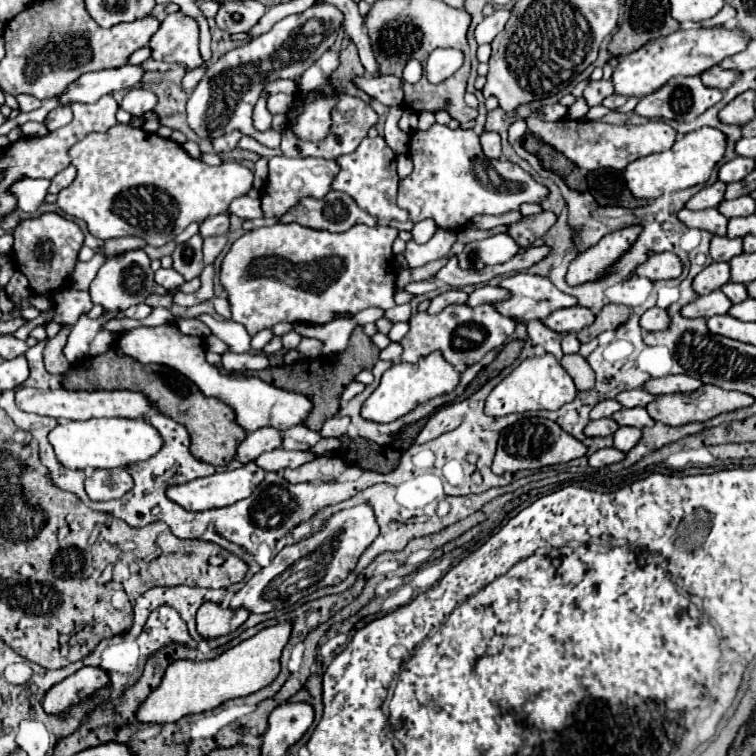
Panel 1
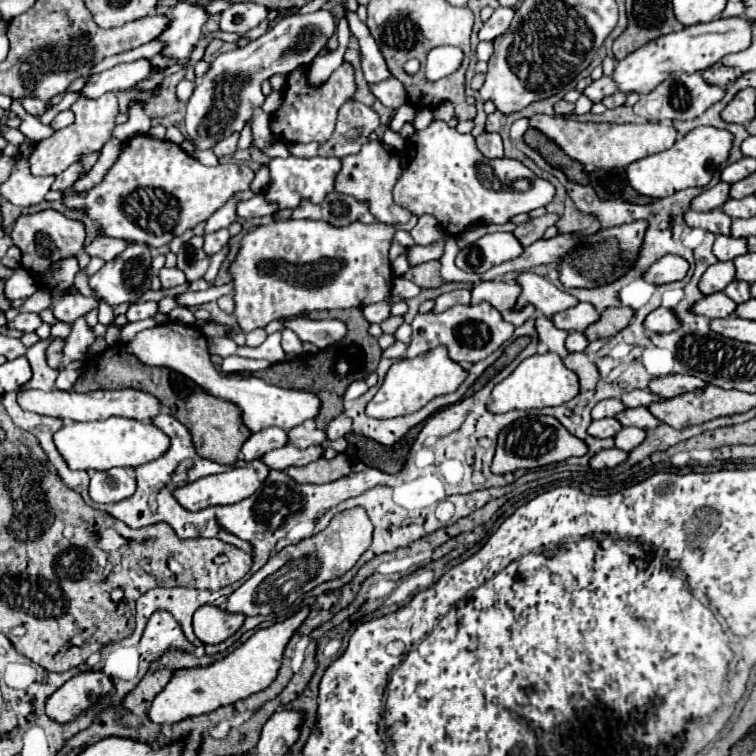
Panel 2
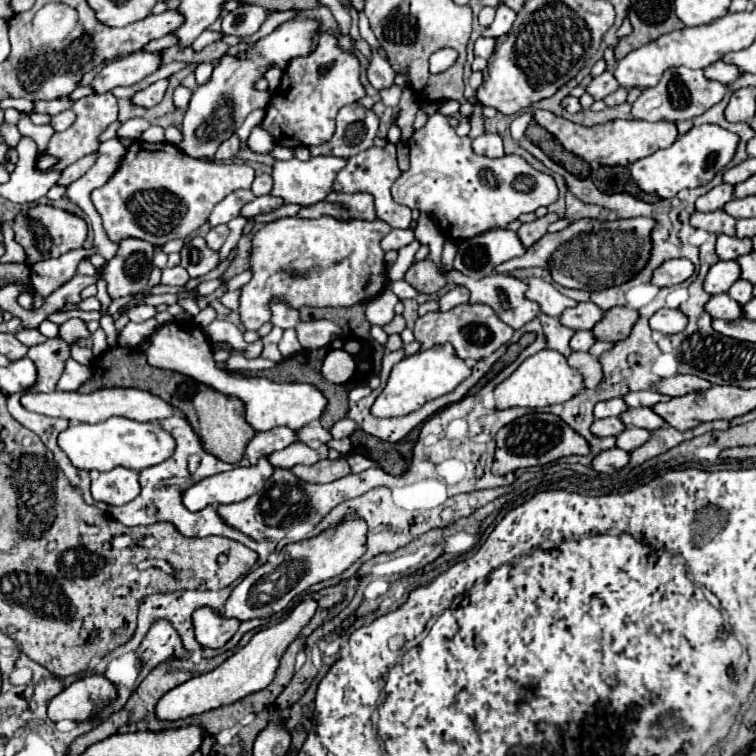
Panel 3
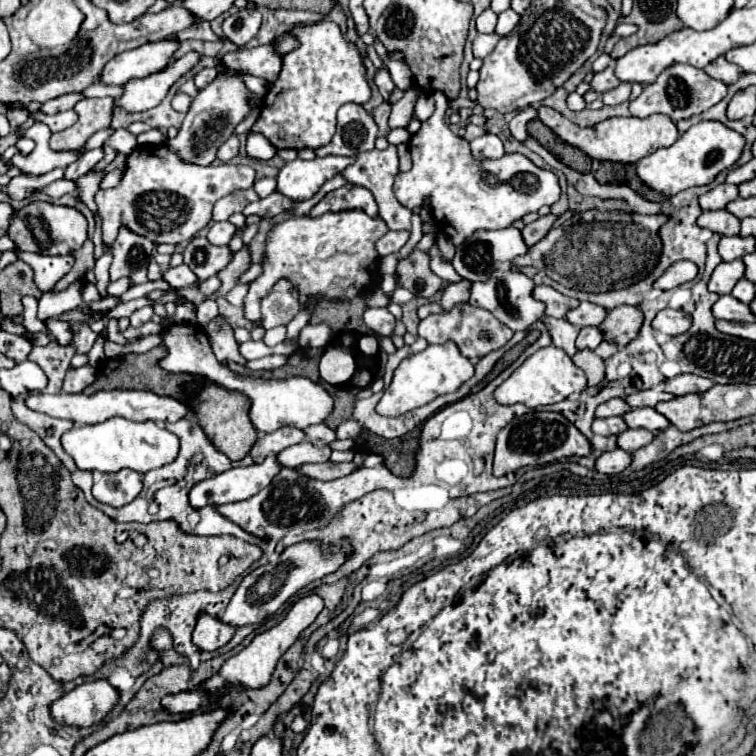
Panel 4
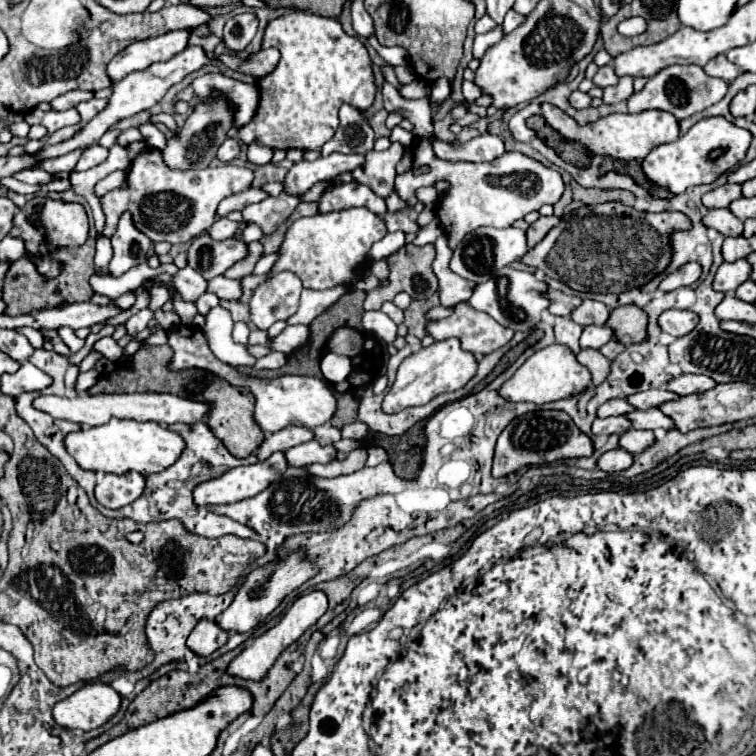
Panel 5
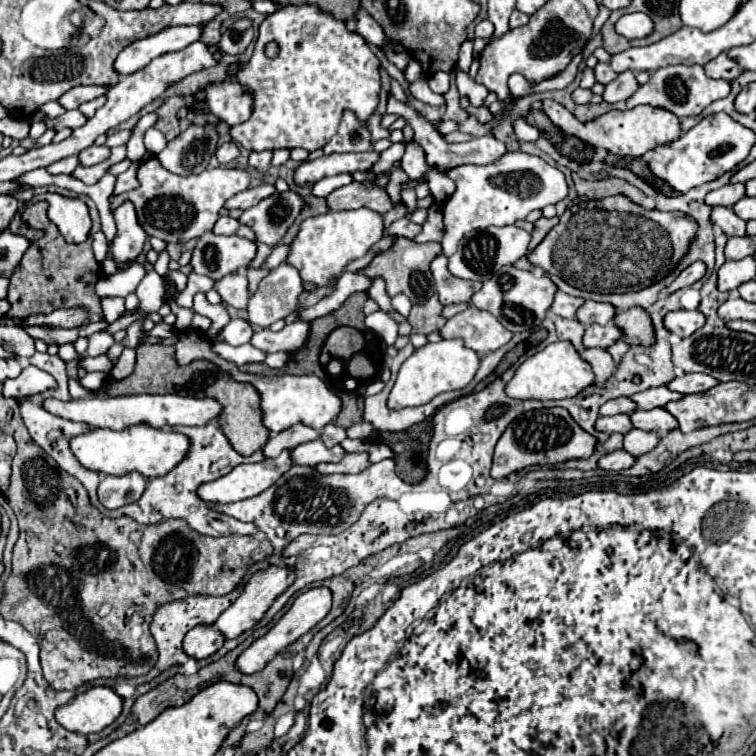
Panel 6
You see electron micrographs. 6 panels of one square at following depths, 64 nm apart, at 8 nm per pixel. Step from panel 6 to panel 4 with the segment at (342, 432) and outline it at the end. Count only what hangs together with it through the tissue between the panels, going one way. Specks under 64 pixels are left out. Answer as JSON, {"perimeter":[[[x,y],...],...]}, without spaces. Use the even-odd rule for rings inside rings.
{"perimeter":[[[316,424],[316,426],[310,426],[306,428],[306,434],[308,434],[308,440],[316,446],[316,444],[324,444],[328,446],[330,442],[336,440],[336,432],[332,428],[328,428],[326,424]]]}

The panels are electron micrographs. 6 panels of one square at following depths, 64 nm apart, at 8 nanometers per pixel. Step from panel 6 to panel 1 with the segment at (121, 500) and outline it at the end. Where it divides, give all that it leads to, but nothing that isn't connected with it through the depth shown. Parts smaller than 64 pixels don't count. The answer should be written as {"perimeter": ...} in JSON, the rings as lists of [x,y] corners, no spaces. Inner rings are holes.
{"perimeter":[[[126,468],[94,470],[86,478],[86,494],[94,502],[106,502],[122,498],[134,488],[134,480]]]}

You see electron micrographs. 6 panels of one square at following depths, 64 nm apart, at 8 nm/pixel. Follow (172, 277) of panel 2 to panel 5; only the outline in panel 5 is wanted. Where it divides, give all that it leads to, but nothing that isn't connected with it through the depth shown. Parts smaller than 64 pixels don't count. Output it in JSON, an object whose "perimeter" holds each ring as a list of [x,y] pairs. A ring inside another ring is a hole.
{"perimeter":[[[186,266],[178,270],[178,274],[174,276],[174,284],[180,290],[184,302],[196,302],[198,296],[206,292],[208,280],[204,276],[198,276],[198,272],[194,272],[190,266]]]}

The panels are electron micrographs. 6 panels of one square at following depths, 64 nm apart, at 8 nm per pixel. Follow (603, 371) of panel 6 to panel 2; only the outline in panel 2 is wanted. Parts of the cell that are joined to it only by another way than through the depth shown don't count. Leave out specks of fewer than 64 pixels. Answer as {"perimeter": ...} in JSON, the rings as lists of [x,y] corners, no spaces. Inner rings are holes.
{"perimeter":[[[572,352],[564,358],[566,368],[574,370],[580,378],[580,388],[584,390],[592,390],[598,384],[598,368],[592,362],[592,358],[584,352]]]}

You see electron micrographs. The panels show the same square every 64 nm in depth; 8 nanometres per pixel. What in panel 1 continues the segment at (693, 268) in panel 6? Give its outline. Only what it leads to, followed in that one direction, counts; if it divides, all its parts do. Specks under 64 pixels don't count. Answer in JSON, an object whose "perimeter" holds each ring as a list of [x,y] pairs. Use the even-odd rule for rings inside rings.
{"perimeter":[[[662,252],[662,254],[650,254],[648,262],[644,262],[638,270],[638,276],[644,276],[652,282],[656,280],[674,280],[682,274],[682,262],[674,252]]]}

